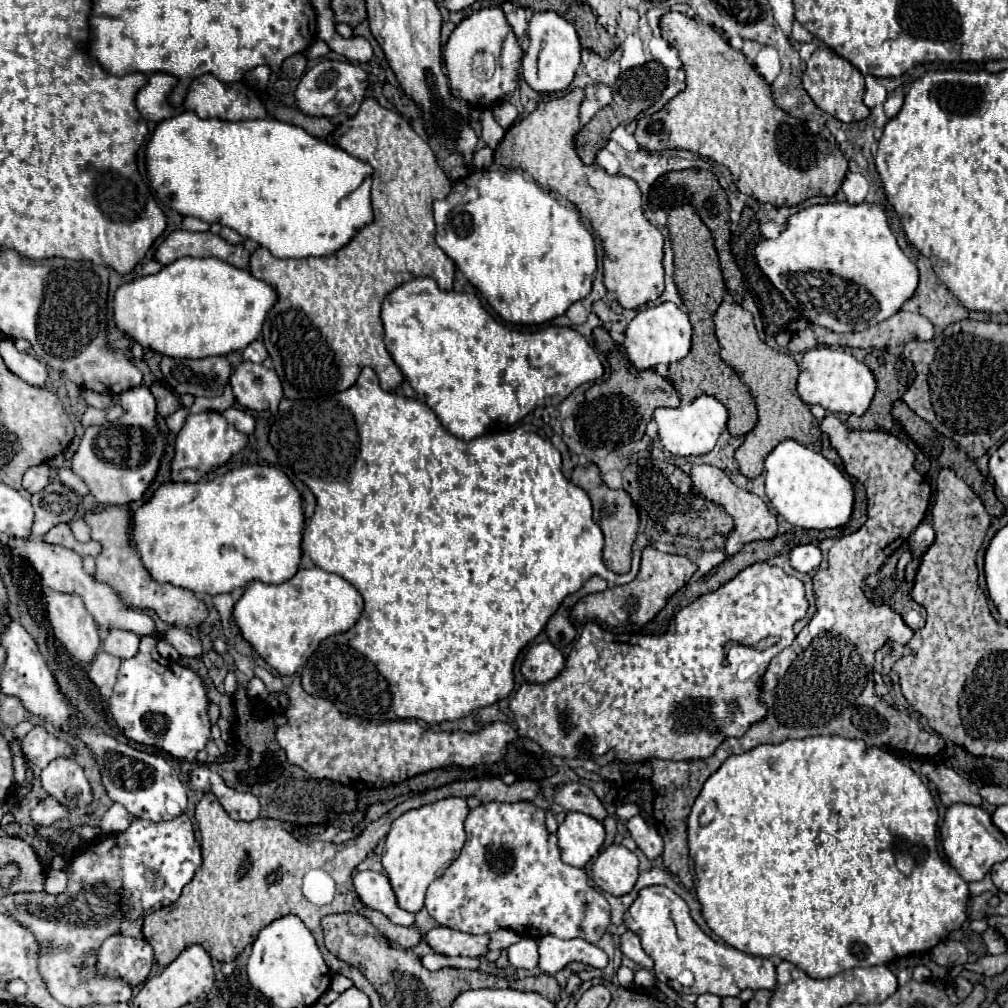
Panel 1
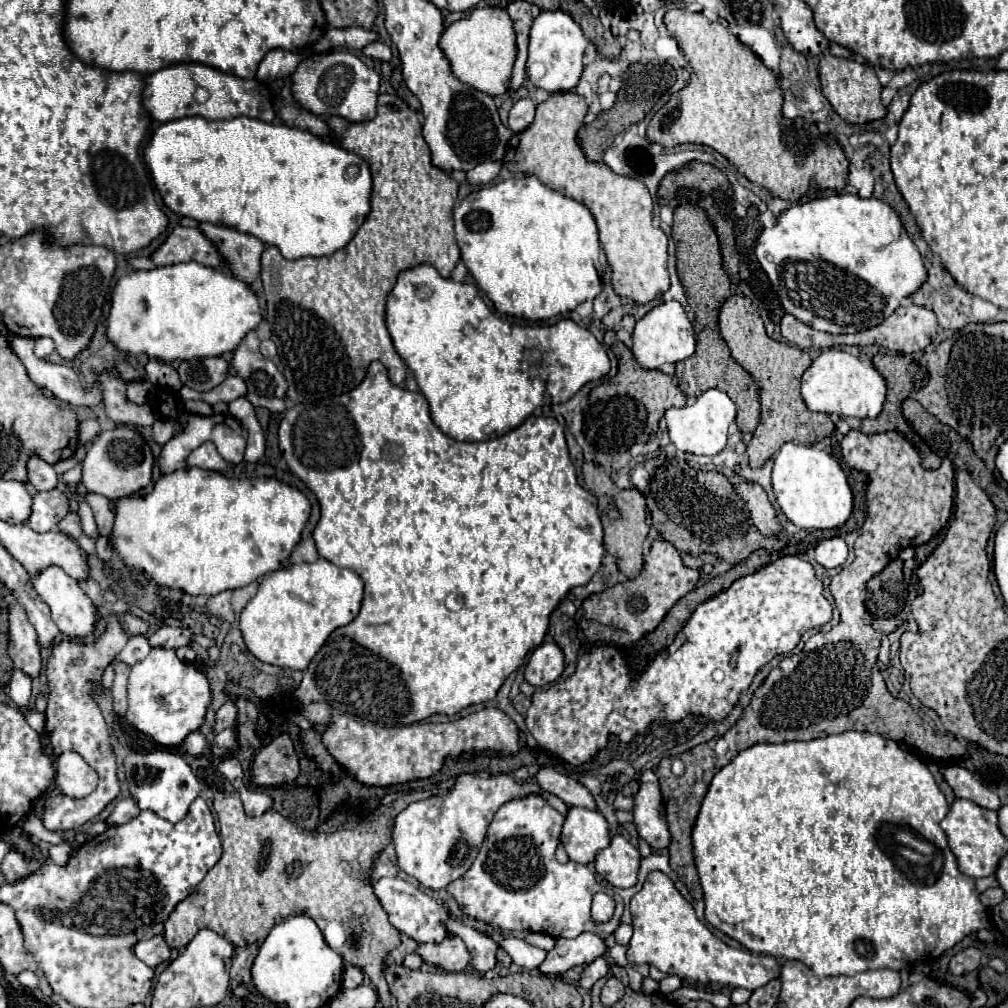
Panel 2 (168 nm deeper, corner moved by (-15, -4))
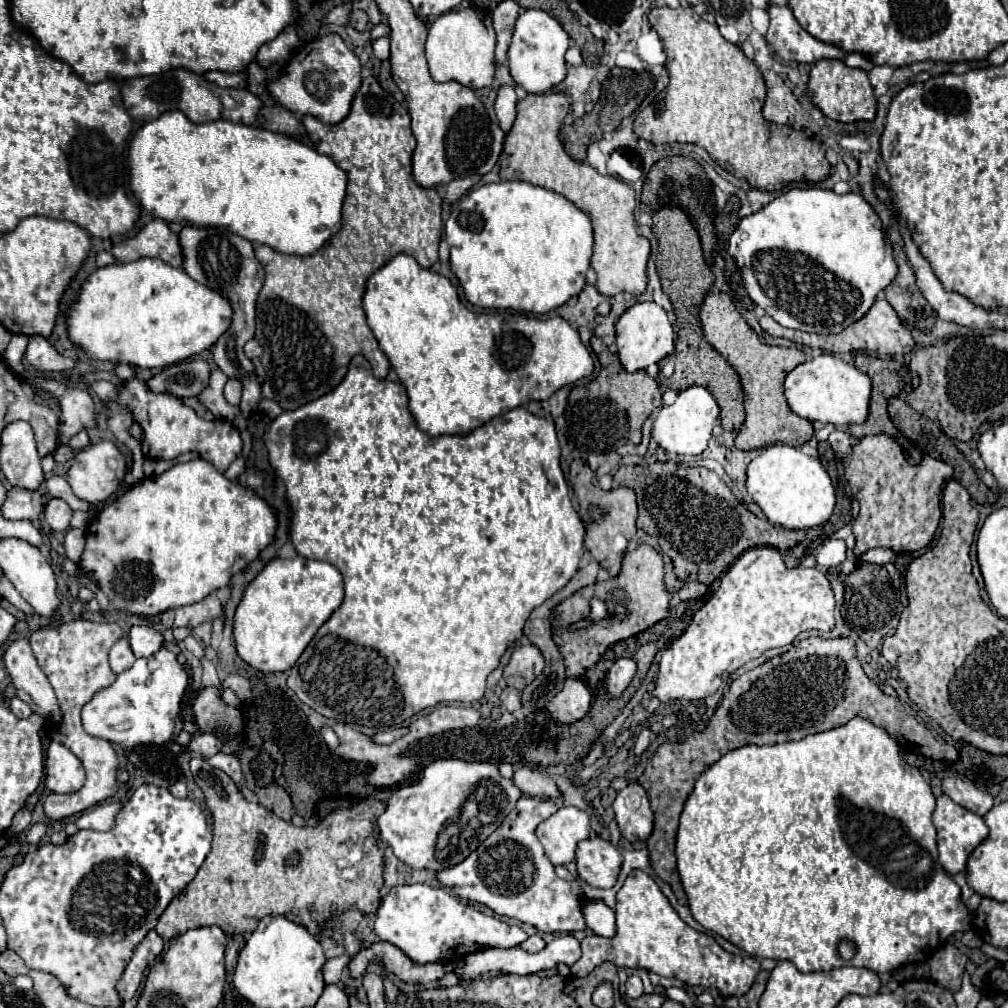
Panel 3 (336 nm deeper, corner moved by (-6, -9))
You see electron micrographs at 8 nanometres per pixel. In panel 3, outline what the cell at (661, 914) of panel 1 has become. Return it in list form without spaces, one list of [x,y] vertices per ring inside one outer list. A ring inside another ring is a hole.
[[[634,869],[616,893],[616,933],[614,937],[586,935],[580,941],[582,957],[570,967],[574,977],[586,977],[604,961],[620,969],[646,969],[660,977],[676,977],[690,987],[718,989],[724,997],[740,997],[754,983],[760,963],[754,957],[732,955],[724,951],[712,937],[688,927],[672,909],[664,893],[644,871]]]

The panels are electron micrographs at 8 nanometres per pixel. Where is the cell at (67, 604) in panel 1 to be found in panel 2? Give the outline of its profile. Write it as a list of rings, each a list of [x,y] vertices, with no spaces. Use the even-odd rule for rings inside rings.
[[[47,568],[47,572],[41,572],[37,576],[33,576],[33,586],[39,592],[39,596],[43,598],[43,602],[51,608],[51,616],[53,622],[57,624],[57,628],[61,630],[61,634],[65,634],[71,640],[79,640],[79,638],[89,638],[97,632],[97,620],[99,620],[99,610],[93,604],[93,600],[81,590],[81,586],[71,580],[71,576],[67,576],[61,568]]]

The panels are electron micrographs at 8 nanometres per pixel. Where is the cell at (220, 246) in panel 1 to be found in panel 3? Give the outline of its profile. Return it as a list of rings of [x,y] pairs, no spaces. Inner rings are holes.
[[[152,219],[134,237],[108,249],[118,261],[136,261],[138,257],[156,257],[172,267],[182,267],[182,249],[178,237],[162,219]]]

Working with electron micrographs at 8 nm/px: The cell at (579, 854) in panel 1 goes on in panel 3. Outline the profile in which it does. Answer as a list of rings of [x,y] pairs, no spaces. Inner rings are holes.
[[[560,807],[536,829],[536,837],[554,865],[566,865],[574,861],[574,849],[578,841],[588,837],[588,833],[590,819],[576,807]]]

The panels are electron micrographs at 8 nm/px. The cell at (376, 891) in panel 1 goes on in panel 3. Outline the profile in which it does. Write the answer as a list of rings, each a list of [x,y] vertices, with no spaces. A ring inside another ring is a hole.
[[[424,883],[400,885],[390,889],[380,909],[374,915],[374,933],[396,945],[416,965],[426,963],[454,963],[478,951],[480,947],[516,947],[526,941],[526,931],[520,925],[510,925],[500,917],[486,915],[470,903],[462,903],[446,889]]]

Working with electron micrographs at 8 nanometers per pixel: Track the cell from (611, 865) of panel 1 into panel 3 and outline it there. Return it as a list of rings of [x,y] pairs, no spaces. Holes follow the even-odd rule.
[[[588,837],[576,847],[576,871],[592,887],[610,889],[620,873],[622,855],[602,837]]]

